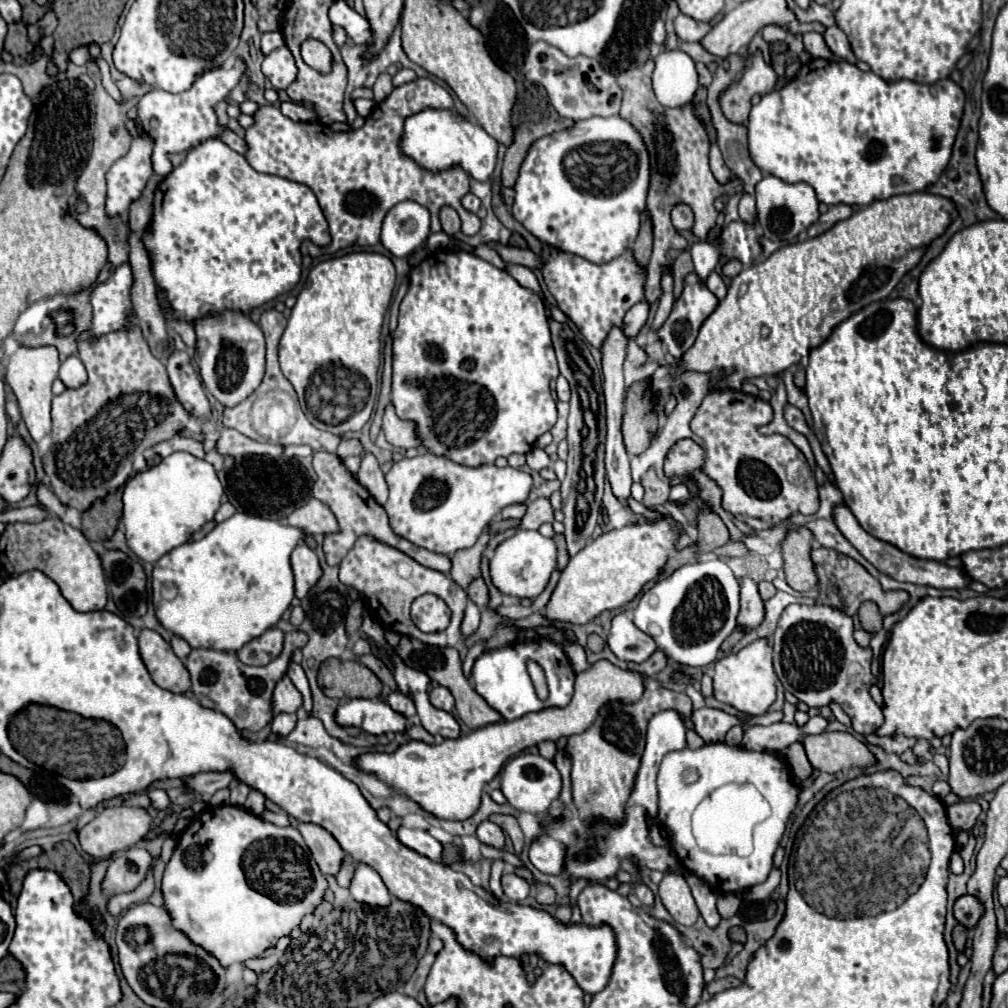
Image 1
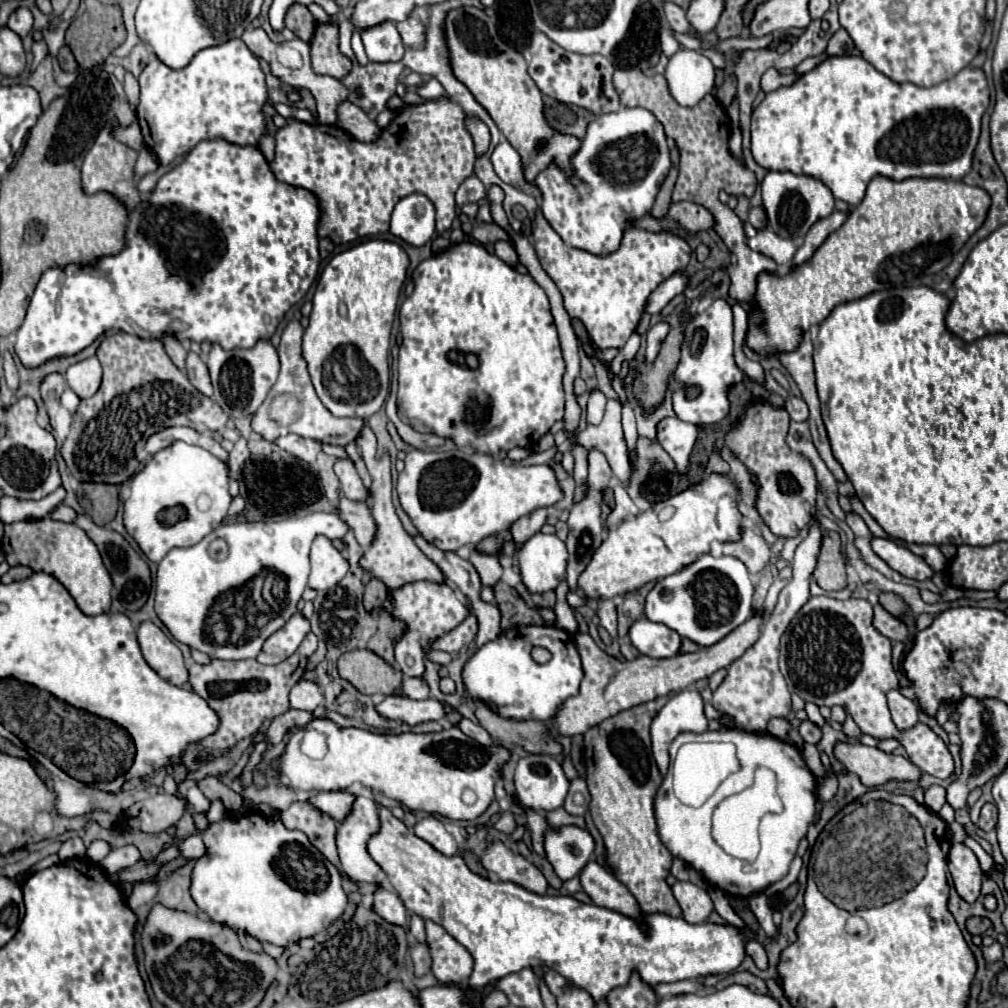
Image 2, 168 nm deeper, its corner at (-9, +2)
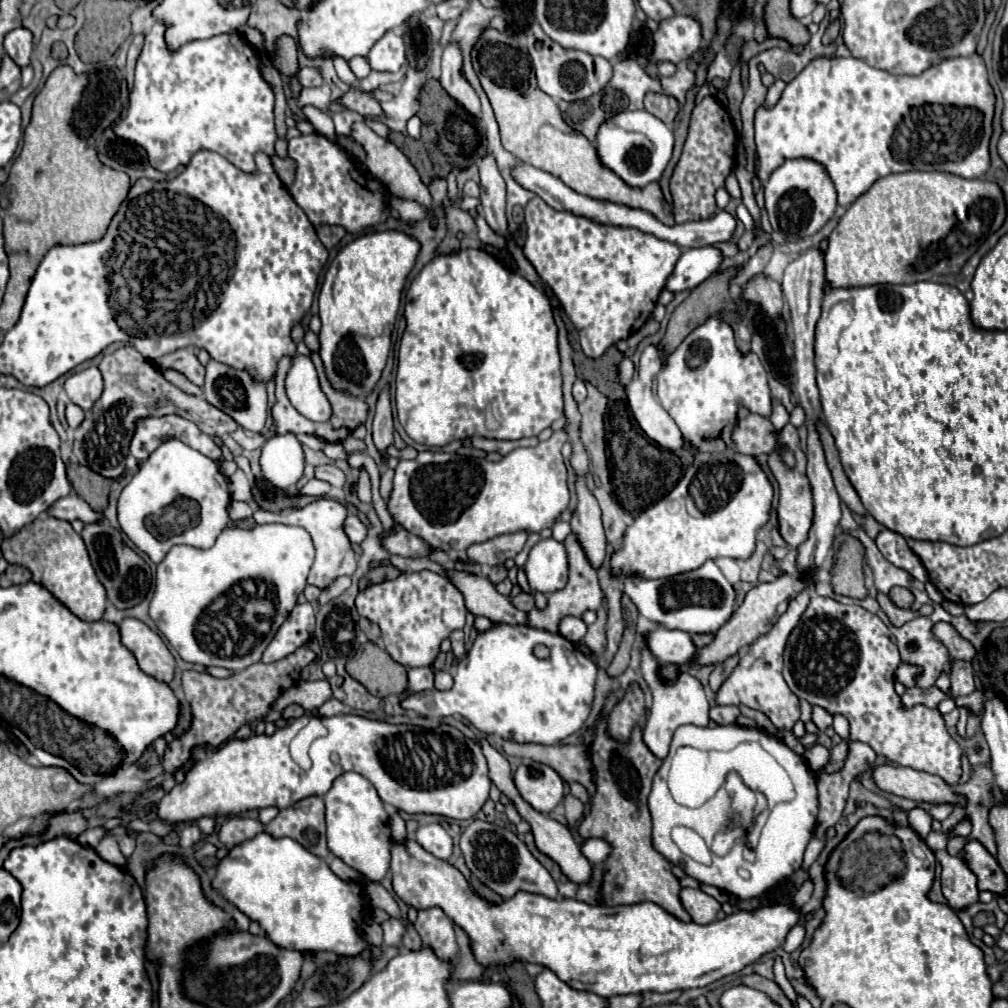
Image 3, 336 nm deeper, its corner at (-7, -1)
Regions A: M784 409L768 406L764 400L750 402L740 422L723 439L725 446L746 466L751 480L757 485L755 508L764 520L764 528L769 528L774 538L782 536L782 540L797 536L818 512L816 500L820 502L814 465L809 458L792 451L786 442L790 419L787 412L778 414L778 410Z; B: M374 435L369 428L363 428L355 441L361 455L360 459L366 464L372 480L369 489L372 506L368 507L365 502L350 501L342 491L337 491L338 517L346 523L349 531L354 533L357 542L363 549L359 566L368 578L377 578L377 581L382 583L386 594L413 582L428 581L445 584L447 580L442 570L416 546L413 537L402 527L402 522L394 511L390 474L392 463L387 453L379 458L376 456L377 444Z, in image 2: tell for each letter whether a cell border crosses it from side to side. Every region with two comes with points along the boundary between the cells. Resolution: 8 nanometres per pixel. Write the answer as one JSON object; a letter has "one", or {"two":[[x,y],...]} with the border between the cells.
{"A":"one","B":{"two":[[371,507],[374,532],[369,545],[363,549]]}}

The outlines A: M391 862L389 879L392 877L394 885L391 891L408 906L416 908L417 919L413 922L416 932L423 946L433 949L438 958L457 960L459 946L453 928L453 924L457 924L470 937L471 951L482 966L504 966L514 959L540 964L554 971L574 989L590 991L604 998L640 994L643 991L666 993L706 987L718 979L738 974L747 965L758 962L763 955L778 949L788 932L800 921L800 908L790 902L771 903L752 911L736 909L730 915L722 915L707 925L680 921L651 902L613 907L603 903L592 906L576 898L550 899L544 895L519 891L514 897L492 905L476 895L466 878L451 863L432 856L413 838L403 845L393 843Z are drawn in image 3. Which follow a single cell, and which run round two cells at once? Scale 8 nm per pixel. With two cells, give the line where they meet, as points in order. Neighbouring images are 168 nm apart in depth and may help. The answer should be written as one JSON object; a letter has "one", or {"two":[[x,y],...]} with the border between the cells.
{"A":{"two":[[417,910],[419,908],[439,906],[453,923]]}}

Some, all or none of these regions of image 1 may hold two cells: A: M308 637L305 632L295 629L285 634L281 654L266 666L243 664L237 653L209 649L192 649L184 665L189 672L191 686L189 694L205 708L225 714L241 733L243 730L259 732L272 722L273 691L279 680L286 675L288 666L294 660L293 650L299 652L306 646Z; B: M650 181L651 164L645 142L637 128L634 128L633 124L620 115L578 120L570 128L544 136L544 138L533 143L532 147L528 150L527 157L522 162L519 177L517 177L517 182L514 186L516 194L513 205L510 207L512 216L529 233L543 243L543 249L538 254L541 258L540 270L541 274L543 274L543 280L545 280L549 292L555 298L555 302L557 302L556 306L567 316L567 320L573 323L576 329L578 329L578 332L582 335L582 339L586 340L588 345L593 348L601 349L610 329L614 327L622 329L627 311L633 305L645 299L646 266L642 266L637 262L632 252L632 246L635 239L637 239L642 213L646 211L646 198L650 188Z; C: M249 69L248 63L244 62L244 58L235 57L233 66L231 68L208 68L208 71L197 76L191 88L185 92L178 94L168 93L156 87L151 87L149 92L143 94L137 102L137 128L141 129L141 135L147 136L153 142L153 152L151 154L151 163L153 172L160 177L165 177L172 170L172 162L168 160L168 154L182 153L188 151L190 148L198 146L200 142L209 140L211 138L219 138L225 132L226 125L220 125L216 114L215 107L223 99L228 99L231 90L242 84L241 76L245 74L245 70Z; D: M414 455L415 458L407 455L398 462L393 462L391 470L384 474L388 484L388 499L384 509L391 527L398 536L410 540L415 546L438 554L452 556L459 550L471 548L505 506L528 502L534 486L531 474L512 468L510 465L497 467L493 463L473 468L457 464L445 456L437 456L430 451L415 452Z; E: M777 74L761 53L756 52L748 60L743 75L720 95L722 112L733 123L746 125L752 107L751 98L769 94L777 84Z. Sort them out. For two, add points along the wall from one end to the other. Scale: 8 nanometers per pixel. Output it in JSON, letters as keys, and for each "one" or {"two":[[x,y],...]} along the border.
{"A":"one","B":{"two":[[543,243],[548,243],[597,263],[609,261],[625,249],[631,249]]},"C":"one","D":"one","E":"one"}

